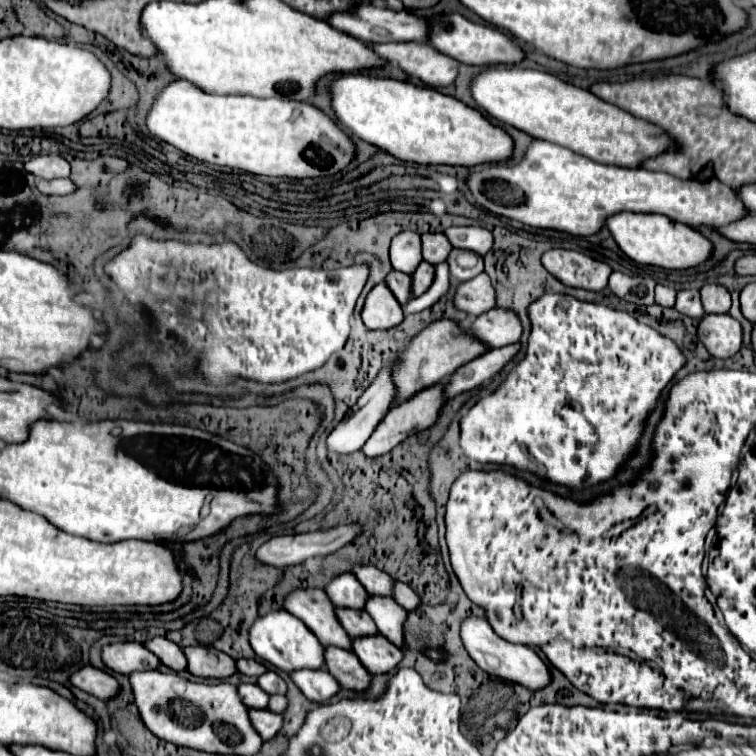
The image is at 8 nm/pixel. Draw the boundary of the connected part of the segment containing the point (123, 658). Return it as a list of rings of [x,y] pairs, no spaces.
[[[118,642],[102,648],[104,664],[118,674],[132,674],[142,670],[156,670],[160,660],[142,644]]]

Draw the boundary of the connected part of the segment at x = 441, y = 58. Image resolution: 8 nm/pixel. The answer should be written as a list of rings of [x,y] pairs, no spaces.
[[[390,42],[390,44],[370,44],[376,54],[390,64],[400,66],[410,76],[420,78],[432,88],[450,86],[458,76],[458,62],[428,44],[420,42]]]

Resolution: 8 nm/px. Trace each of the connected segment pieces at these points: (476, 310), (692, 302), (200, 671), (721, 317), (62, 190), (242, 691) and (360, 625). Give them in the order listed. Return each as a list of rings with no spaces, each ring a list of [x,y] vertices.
[[[482,272],[476,278],[462,282],[456,290],[454,304],[456,308],[474,316],[492,310],[496,306],[496,298],[494,298],[494,286],[490,286],[490,276]]]
[[[680,290],[676,296],[676,306],[678,312],[690,316],[690,318],[702,318],[704,308],[700,302],[700,292],[698,290]]]
[[[190,646],[190,648],[184,648],[184,654],[188,658],[188,672],[194,676],[224,680],[238,672],[236,662],[228,654],[214,648]]]
[[[706,314],[698,324],[698,340],[714,358],[730,358],[742,346],[742,328],[730,314]]]
[[[58,178],[58,180],[40,180],[38,190],[42,194],[66,196],[66,194],[72,194],[76,190],[76,186],[74,186],[74,182],[70,178]]]
[[[240,684],[238,694],[248,708],[256,708],[256,710],[266,710],[268,708],[270,696],[262,688],[258,688],[256,684]]]
[[[336,608],[338,620],[344,626],[344,630],[350,634],[350,638],[362,638],[364,634],[378,634],[378,628],[374,626],[374,620],[366,610],[350,610],[350,608]]]

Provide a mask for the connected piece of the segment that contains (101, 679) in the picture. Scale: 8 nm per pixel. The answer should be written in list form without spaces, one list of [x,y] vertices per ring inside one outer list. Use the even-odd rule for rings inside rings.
[[[86,666],[82,670],[78,670],[74,676],[72,676],[72,684],[100,700],[106,700],[106,698],[114,698],[114,694],[118,694],[118,680],[100,670],[100,668],[92,668],[92,666]]]

